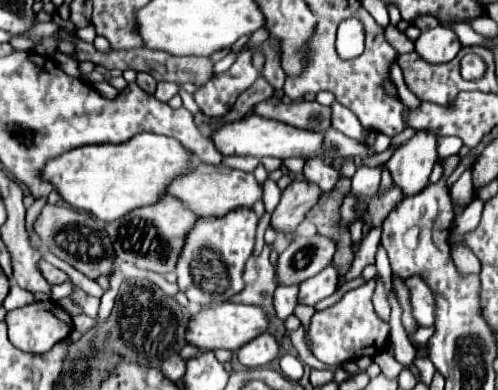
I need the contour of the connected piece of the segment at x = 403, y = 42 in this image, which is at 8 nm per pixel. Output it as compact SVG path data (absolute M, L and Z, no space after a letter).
M388 26L386 28L386 40L390 42L390 46L398 54L404 54L404 52L412 52L414 50L414 42L406 34L402 34L396 26Z

